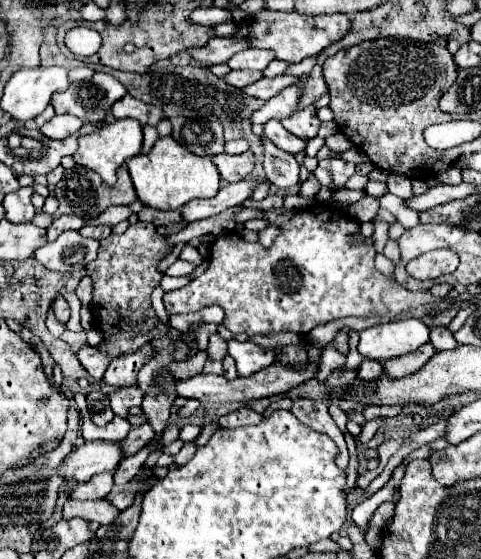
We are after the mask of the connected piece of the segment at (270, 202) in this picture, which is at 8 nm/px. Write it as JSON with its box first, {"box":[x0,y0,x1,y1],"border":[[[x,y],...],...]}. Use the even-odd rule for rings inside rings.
{"box":[242,195,284,210],"border":[[[279,195],[267,196],[261,201],[254,201],[252,198],[249,198],[242,204],[242,206],[252,206],[252,208],[256,208],[256,206],[260,206],[262,210],[274,210],[278,208],[282,208],[284,203],[284,199]]]}

